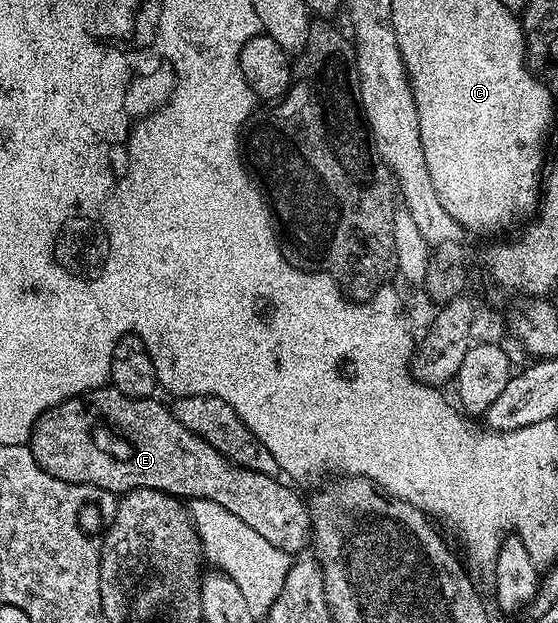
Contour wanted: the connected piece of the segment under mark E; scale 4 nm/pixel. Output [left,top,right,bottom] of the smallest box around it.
[30,387,312,555]

